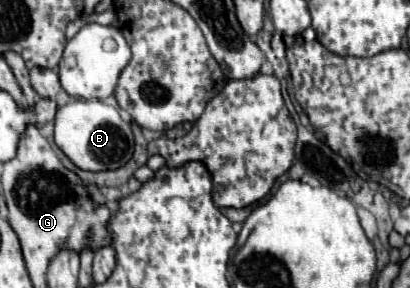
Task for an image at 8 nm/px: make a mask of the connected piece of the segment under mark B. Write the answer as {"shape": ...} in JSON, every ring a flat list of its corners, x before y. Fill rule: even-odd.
{"shape":[[75,99,57,109,55,143,83,171,119,169,133,157,133,133,129,123,121,119,117,107,111,107,97,99]]}

